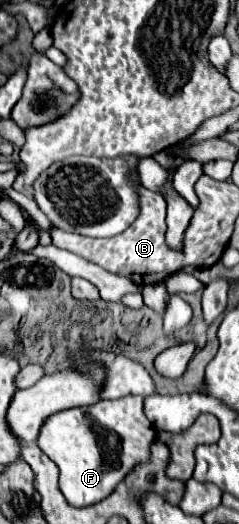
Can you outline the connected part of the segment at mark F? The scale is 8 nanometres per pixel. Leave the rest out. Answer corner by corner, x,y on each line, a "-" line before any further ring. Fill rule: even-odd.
123,396
49,416
37,444
59,466
59,488
67,502
75,508
85,508
105,500
135,464
147,460
151,440
157,440
157,432
143,414
143,396

